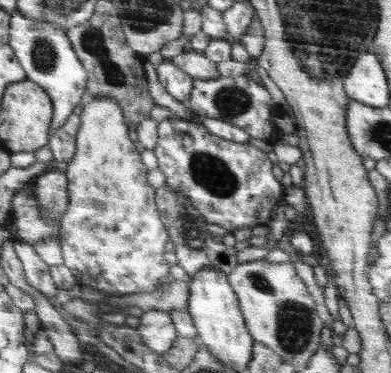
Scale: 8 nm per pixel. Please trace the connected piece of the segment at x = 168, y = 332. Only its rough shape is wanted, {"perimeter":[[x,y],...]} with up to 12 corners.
{"perimeter":[[143,311],[136,333],[160,355],[178,333],[169,312]]}

